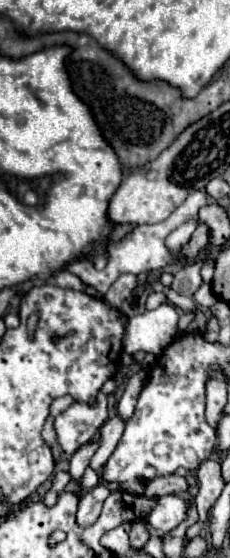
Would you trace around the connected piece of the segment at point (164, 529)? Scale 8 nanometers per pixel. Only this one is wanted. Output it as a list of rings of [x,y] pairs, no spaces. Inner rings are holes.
[[[166,495],[158,499],[158,505],[152,509],[152,513],[146,519],[146,529],[158,537],[168,533],[186,519],[188,507],[190,503],[180,495]]]

